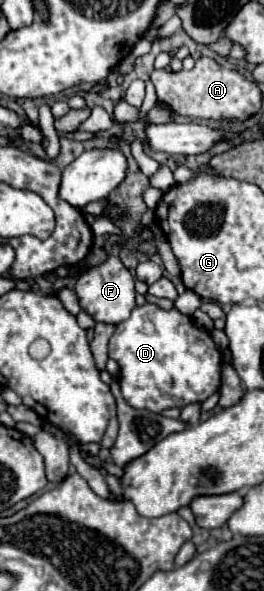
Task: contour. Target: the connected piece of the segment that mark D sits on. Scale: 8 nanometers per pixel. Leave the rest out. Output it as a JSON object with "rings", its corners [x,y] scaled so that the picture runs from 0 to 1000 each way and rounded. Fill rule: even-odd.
{"rings":[[[538,514],[500,525],[500,535],[447,548],[409,599],[447,613],[447,646],[470,677],[500,690],[545,690],[568,697],[614,697],[644,687],[705,687],[727,680],[773,680],[833,660],[841,650],[841,602],[788,558],[735,548],[727,535],[682,531],[667,521],[621,525],[591,514]],[[614,673],[644,677],[644,687],[614,684]]]}

